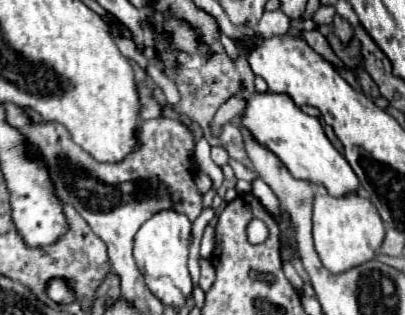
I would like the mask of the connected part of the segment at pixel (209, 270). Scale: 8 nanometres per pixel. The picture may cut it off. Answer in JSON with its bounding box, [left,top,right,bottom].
[198,259,216,291]

